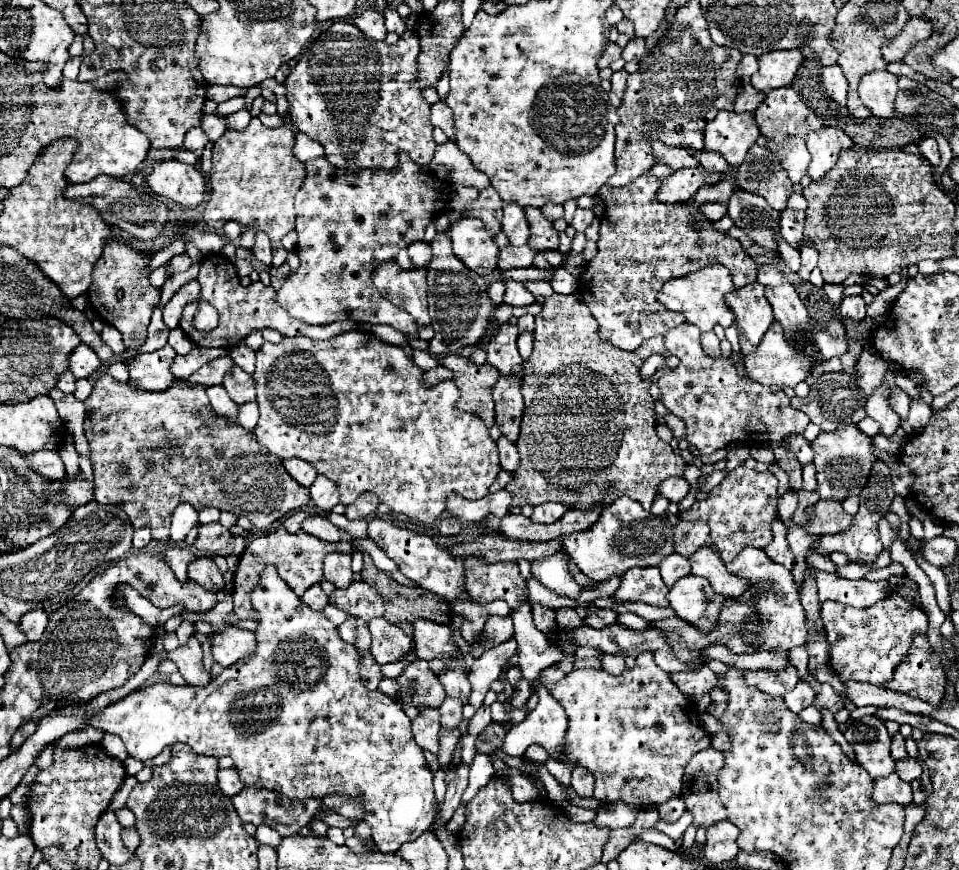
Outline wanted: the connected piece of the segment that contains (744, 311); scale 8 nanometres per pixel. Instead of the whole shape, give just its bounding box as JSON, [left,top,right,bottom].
[725,284,775,346]

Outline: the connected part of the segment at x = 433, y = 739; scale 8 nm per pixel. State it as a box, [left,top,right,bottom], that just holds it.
[411,708,441,755]

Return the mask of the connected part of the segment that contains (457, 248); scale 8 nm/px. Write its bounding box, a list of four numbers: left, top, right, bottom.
[449,218,497,276]

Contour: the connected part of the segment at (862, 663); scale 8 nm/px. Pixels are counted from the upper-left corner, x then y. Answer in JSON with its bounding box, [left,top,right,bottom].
[821,592,927,686]

